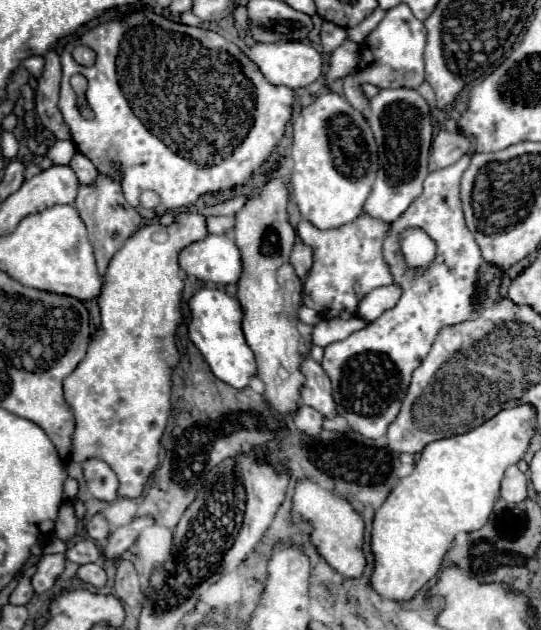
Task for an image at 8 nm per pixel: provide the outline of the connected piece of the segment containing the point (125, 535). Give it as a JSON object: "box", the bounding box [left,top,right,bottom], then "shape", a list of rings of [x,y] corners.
{"box":[106,516,152,558],"shape":[[[150,516],[136,518],[136,522],[112,530],[112,534],[106,542],[106,556],[108,558],[120,558],[120,554],[124,550],[128,550],[134,544],[134,540],[140,536],[140,530],[148,524],[148,520],[152,520],[152,518]]]}

